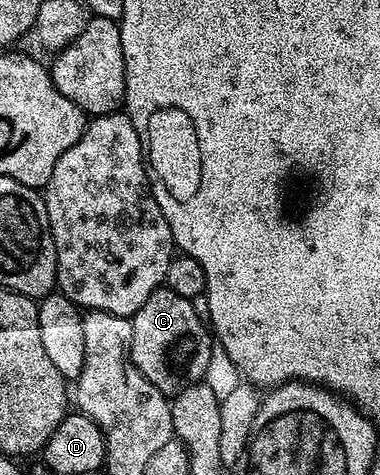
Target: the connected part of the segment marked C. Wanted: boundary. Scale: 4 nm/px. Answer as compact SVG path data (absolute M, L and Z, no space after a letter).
M163 285L150 294L148 301L144 301L130 319L130 360L142 376L167 397L177 395L191 383L205 380L208 361L216 349L211 328L204 322L200 311L198 316L194 306L191 300L180 297L180 293L172 293Z

